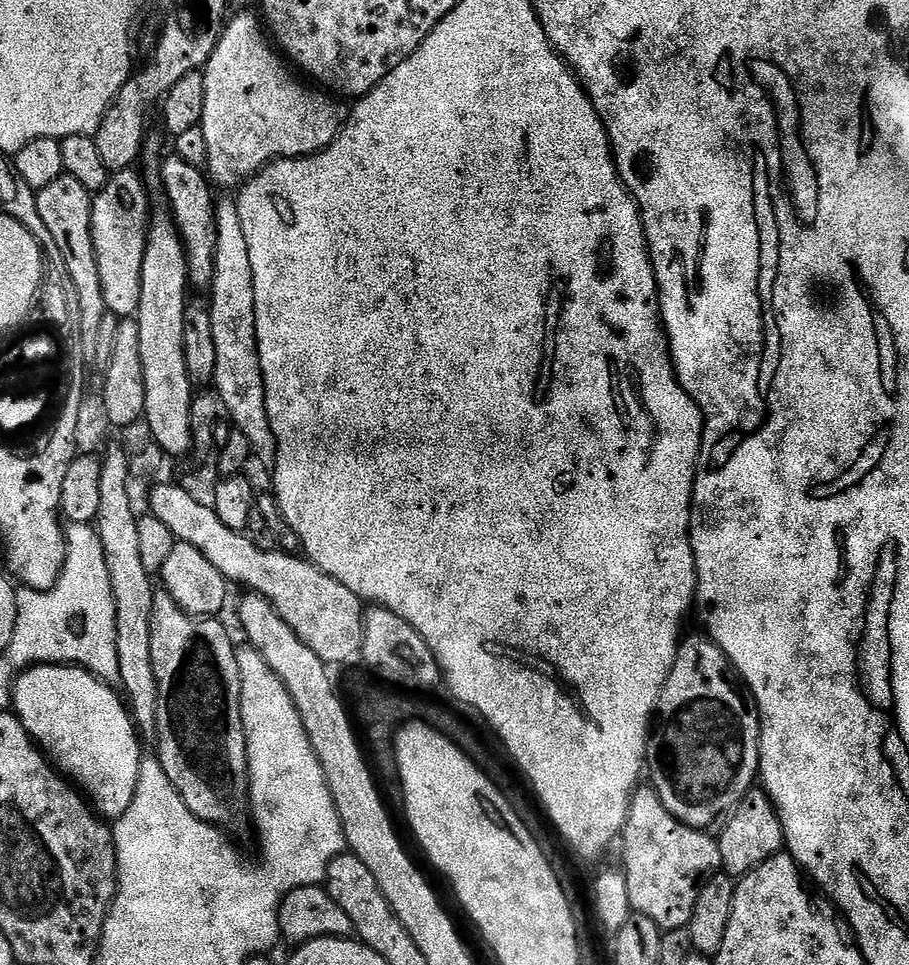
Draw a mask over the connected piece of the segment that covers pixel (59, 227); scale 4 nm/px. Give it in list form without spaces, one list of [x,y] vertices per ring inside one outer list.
[[[67,174],[54,178],[54,182],[49,182],[36,192],[36,218],[46,225],[46,230],[50,230],[50,235],[58,246],[58,255],[66,262],[70,282],[74,282],[74,290],[78,294],[78,314],[80,315],[78,342],[88,354],[95,350],[98,326],[101,325],[102,316],[109,311],[102,290],[102,274],[98,270],[94,250],[93,199],[93,193],[88,192],[86,186],[78,182],[78,178]]]

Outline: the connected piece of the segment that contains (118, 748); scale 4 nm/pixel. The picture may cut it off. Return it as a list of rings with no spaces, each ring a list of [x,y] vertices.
[[[38,664],[25,668],[17,676],[12,686],[10,708],[49,761],[91,801],[101,817],[115,822],[122,814],[126,814],[138,784],[142,740],[136,725],[132,723],[125,701],[115,687],[105,684],[85,668],[66,664]]]

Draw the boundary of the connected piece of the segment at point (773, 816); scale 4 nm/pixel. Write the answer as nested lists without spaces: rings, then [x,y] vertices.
[[[760,786],[753,787],[751,792],[744,795],[742,802],[738,802],[736,809],[723,821],[719,832],[720,868],[733,878],[745,876],[785,847],[780,815],[776,813],[776,807],[772,805],[767,792]]]

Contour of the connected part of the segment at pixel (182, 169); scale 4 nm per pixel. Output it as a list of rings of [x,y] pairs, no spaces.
[[[169,154],[160,168],[160,184],[168,195],[172,207],[171,219],[174,221],[180,240],[184,243],[184,257],[188,260],[188,283],[193,289],[211,289],[214,278],[214,254],[218,242],[216,229],[217,197],[212,197],[214,185],[199,164],[186,162],[180,156]]]

